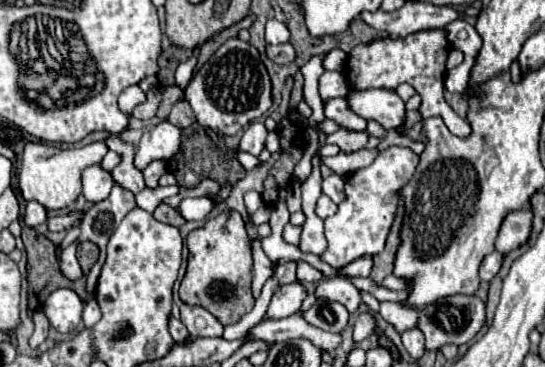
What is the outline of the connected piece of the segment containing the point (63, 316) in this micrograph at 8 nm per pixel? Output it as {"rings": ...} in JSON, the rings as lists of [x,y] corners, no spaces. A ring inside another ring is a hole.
{"rings":[[[56,289],[44,301],[44,315],[58,333],[72,333],[82,319],[82,299],[72,289]]]}

